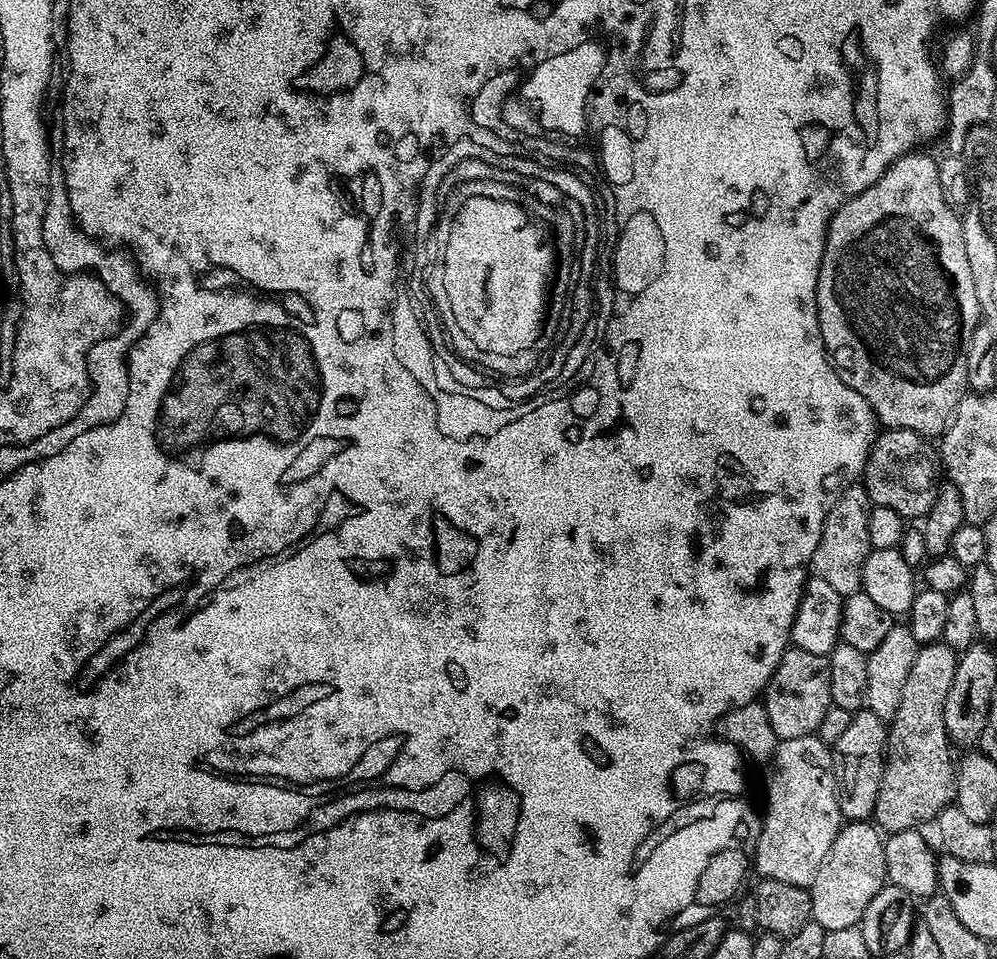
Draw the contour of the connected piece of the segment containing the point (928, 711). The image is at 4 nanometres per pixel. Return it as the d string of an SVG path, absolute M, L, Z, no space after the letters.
M943 642L935 644L926 644L921 647L920 653L914 658L914 666L910 666L910 675L906 677L906 686L902 686L902 699L898 701L898 710L894 714L894 718L888 724L888 750L884 757L884 773L882 774L882 786L878 790L878 802L876 803L876 810L874 813L874 820L877 825L885 833L891 834L894 832L901 832L902 830L910 830L911 828L919 829L920 824L935 821L936 817L940 815L943 808L949 807L956 799L956 769L957 765L952 764L953 745L946 734L946 722L944 721L944 711L946 710L946 694L950 690L950 686L954 682L954 670L956 669L956 662L958 653L950 646L946 646Z

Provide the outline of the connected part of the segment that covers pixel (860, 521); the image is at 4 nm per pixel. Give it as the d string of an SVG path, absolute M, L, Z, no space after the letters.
M857 482L844 489L844 493L836 497L832 508L826 514L822 538L818 538L818 546L812 555L811 571L818 578L823 578L832 589L838 590L842 597L861 591L862 566L868 553L872 551L868 523L873 506L863 483Z

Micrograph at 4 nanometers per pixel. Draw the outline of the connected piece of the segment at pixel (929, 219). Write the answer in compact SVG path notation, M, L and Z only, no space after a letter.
M913 150L904 156L897 158L894 163L886 169L878 178L878 182L874 182L866 190L859 192L857 196L852 196L849 200L844 201L839 208L832 214L832 219L828 222L828 233L826 234L826 242L822 250L822 258L820 259L820 269L818 270L818 282L816 283L816 313L818 314L818 326L820 327L820 337L824 343L824 350L829 360L832 362L832 369L838 374L838 378L842 378L842 382L846 382L846 386L850 386L850 390L854 390L858 394L862 394L862 398L866 398L866 402L872 407L872 413L877 421L885 429L901 428L902 430L914 430L919 436L925 438L939 437L944 429L948 426L948 421L952 419L952 411L958 406L958 402L966 394L968 388L968 379L966 378L966 350L970 342L970 334L974 334L977 324L981 323L980 303L978 302L978 294L974 290L974 274L970 274L970 258L966 258L966 242L964 241L964 225L961 217L958 215L957 209L946 206L946 198L942 198L942 186L938 182L938 163L935 159L931 160L926 153L921 150Z

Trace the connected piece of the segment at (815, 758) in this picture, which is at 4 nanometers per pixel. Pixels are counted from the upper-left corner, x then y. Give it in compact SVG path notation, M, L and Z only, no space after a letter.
M816 734L803 736L802 738L790 738L789 740L781 740L779 743L777 743L776 753L772 755L772 759L770 761L770 767L772 767L772 769L769 770L768 781L766 781L764 784L764 804L762 800L762 823L760 826L760 837L756 839L756 855L754 857L755 871L760 871L761 873L759 875L763 877L763 879L773 880L774 882L790 882L790 886L802 886L803 888L811 889L814 878L822 866L822 862L826 862L826 854L830 854L830 846L834 846L834 838L838 838L838 834L840 833L840 829L842 827L842 817L840 815L840 790L836 786L836 770L832 762L832 753L833 749L829 747L829 745L823 744L819 738L819 735Z

